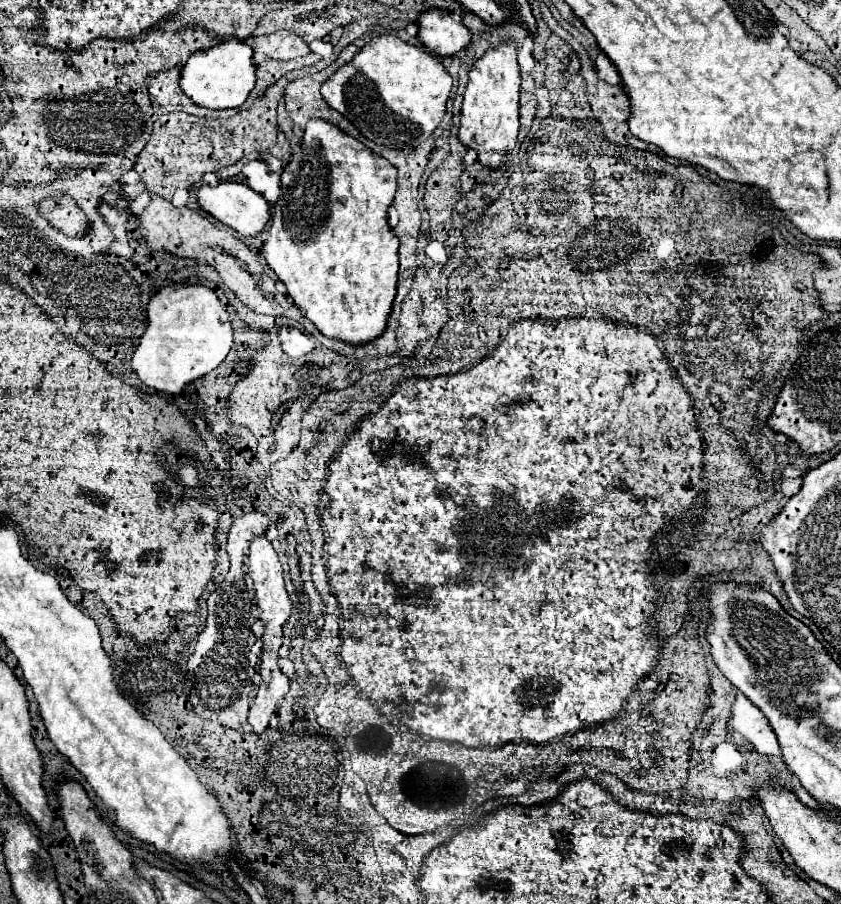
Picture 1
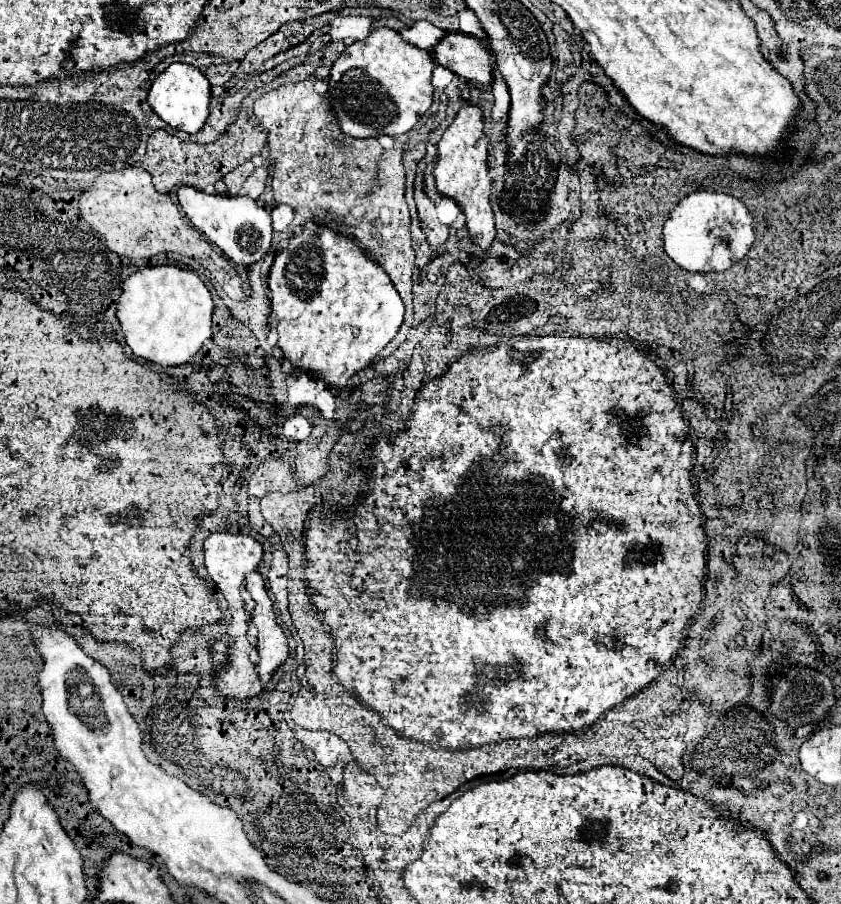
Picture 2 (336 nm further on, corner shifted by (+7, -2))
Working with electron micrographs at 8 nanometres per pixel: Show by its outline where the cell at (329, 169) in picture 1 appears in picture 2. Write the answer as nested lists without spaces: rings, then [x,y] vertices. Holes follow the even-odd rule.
[[[326,223],[304,227],[300,235],[290,239],[288,247],[274,257],[268,287],[272,291],[268,323],[278,331],[278,347],[282,349],[284,359],[298,371],[316,371],[328,387],[348,389],[348,379],[378,357],[378,353],[398,335],[404,321],[404,303],[386,271],[382,271],[382,265],[372,257],[366,257],[366,251],[362,251],[354,237],[344,235]]]

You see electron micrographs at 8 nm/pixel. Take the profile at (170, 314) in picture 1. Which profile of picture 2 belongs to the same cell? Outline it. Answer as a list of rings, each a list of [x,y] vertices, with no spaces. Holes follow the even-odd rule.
[[[158,265],[140,269],[124,281],[116,315],[122,323],[126,345],[136,357],[164,367],[178,367],[194,359],[204,343],[212,339],[212,311],[210,291],[194,271]]]

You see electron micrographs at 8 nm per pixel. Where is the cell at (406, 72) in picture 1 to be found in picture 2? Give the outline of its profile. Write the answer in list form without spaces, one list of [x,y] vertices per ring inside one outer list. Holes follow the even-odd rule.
[[[390,27],[376,29],[364,41],[356,41],[350,47],[346,47],[346,51],[342,51],[342,55],[334,61],[330,69],[330,91],[328,91],[330,105],[332,111],[336,113],[342,133],[360,139],[378,135],[398,137],[408,133],[432,105],[432,93],[434,93],[432,71],[434,71],[432,55],[424,49],[406,43],[400,37],[400,33]]]

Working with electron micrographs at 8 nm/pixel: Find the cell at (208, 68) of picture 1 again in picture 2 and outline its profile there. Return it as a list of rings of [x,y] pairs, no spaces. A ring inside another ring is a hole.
[[[172,63],[164,73],[160,73],[152,81],[148,93],[148,103],[158,113],[158,117],[164,119],[170,127],[186,133],[198,133],[202,129],[210,115],[210,99],[212,91],[206,75],[198,67],[188,63]]]

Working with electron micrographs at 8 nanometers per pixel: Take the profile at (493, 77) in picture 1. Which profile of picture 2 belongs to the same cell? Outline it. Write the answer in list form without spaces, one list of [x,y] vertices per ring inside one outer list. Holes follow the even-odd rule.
[[[462,105],[454,123],[444,131],[438,143],[438,161],[434,167],[436,187],[442,195],[456,199],[466,215],[466,225],[470,237],[482,249],[488,249],[494,231],[494,211],[492,211],[492,179],[488,177],[488,145],[490,137],[484,133],[484,109],[478,105]]]

